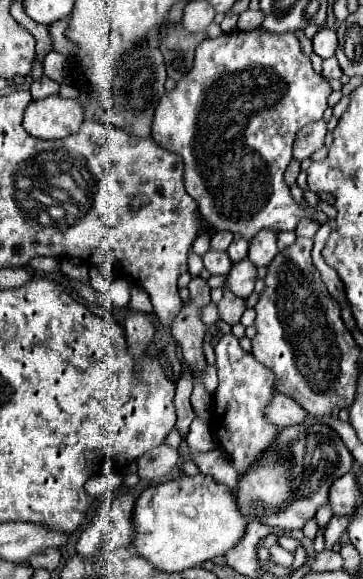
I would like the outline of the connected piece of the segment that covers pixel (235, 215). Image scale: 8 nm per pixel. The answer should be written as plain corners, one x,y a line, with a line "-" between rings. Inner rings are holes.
261,28
223,32
217,38
199,42
191,72
177,82
173,92
161,98
153,120
153,138
167,150
181,154
185,162
185,190
197,202
209,228
227,230
247,240
261,230
295,230
299,220
311,216
293,200
285,182
285,170
293,158
291,146
297,130
323,118
329,94
329,82
313,70
293,32
269,34

